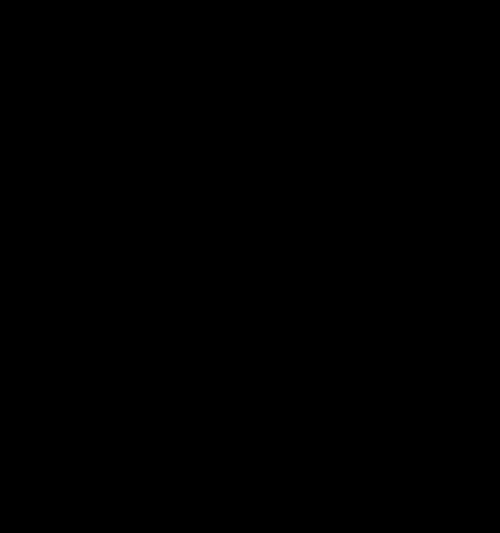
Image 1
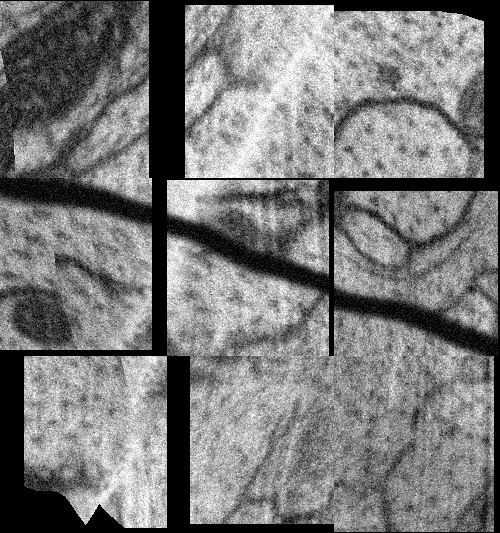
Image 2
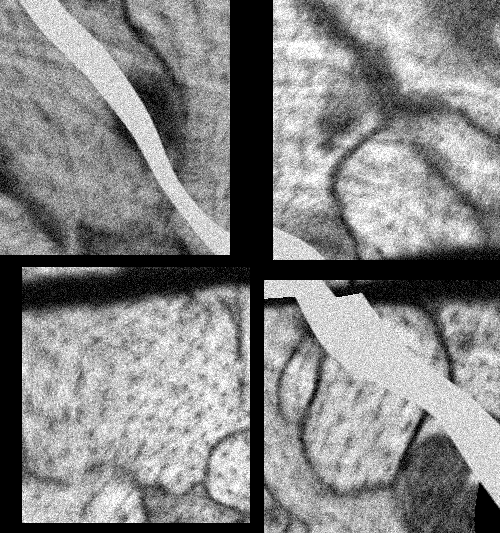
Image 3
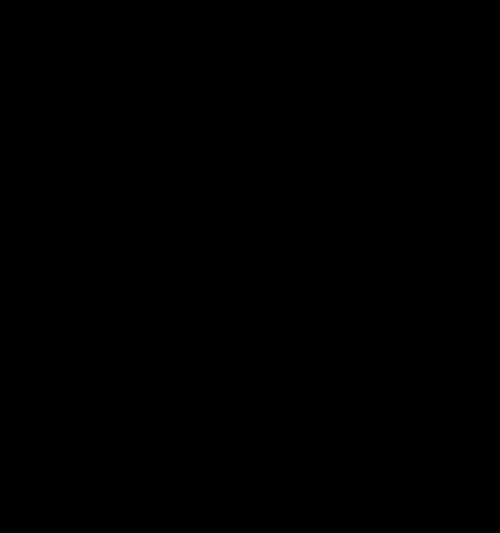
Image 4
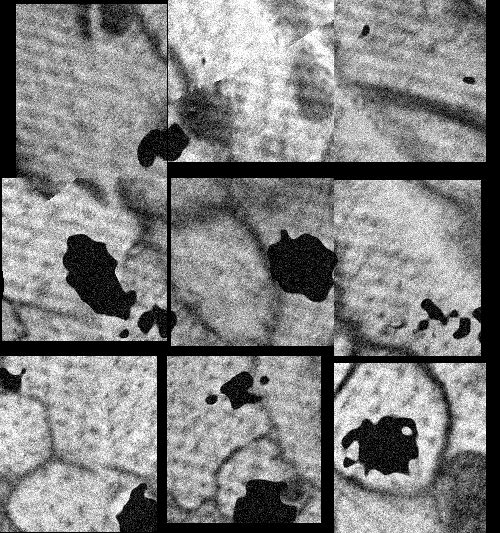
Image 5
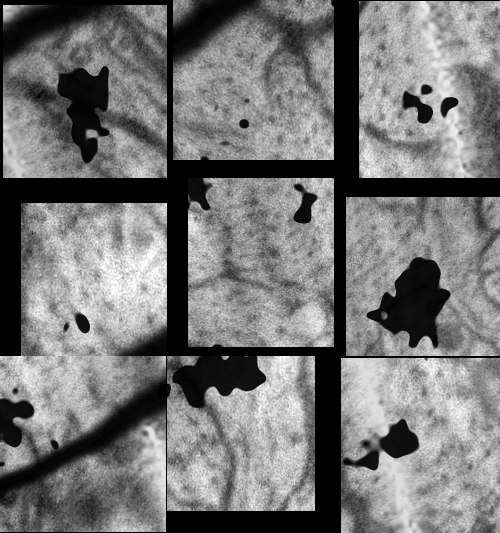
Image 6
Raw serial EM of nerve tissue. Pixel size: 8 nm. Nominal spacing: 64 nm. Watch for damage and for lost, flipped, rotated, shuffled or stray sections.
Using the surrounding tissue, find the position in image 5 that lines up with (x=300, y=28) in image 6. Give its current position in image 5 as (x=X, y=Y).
(x=162, y=220)

